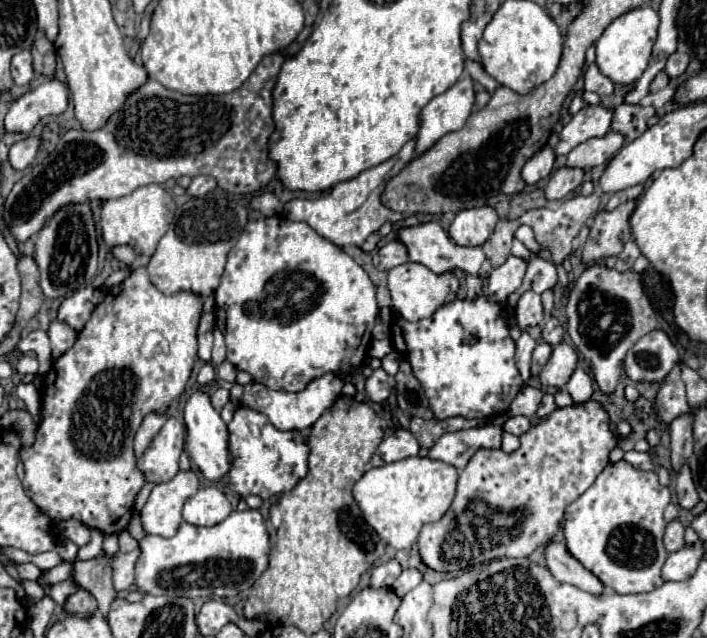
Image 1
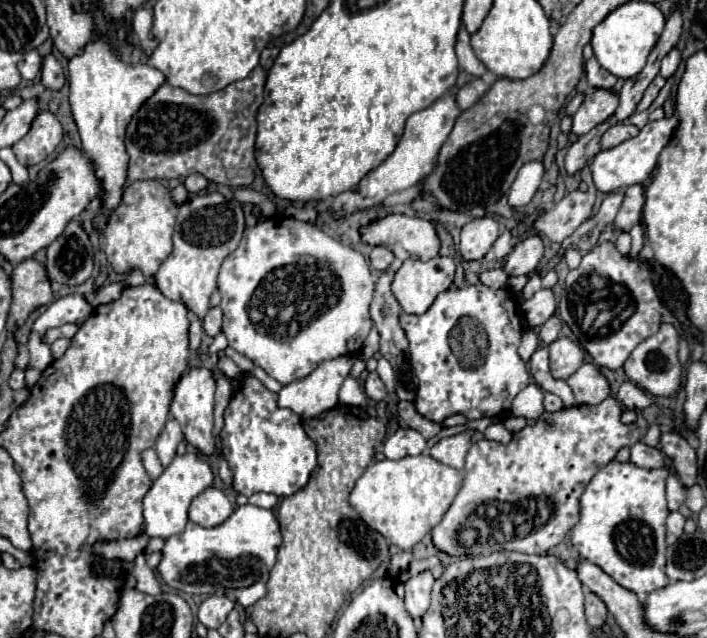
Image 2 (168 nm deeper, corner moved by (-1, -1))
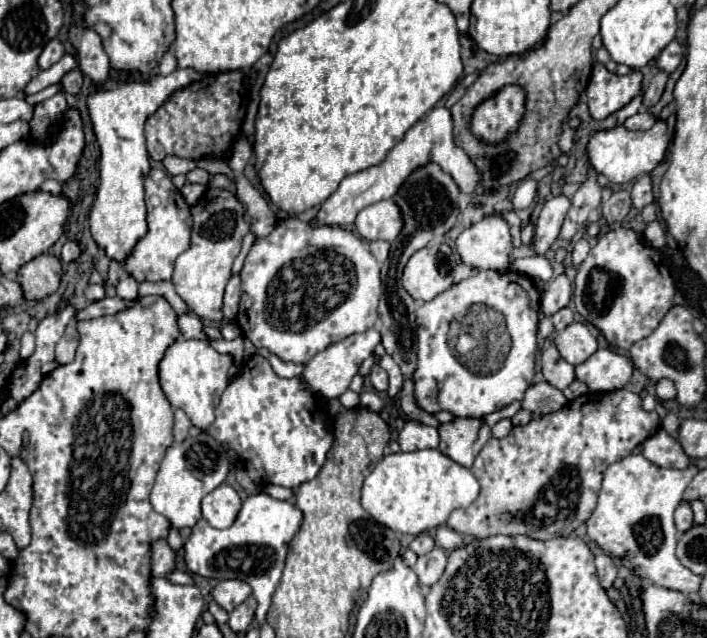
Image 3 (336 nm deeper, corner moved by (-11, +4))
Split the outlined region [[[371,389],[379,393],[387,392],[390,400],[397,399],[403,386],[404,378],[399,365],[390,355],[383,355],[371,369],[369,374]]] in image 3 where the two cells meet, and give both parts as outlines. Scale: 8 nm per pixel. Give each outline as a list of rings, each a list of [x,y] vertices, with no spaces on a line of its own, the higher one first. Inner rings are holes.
[[[388,354],[383,355],[383,357],[381,357],[377,362],[378,365],[388,374],[388,389],[386,392],[389,399],[397,399],[398,393],[400,393],[404,382],[403,374],[400,371],[399,365],[397,365],[395,360],[393,360]]]
[[[378,362],[373,364],[369,374],[371,389],[379,393],[386,392],[388,389],[388,374],[383,368],[378,365]]]

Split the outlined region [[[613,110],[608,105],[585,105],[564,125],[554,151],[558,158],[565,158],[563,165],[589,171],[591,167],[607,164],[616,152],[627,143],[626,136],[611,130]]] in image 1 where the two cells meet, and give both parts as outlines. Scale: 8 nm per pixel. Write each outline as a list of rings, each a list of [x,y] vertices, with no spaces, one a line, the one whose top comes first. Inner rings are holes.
[[[585,105],[564,125],[559,134],[554,151],[558,158],[566,158],[568,153],[592,138],[606,135],[611,128],[613,110],[608,105]]]
[[[610,129],[606,135],[588,139],[574,147],[564,159],[563,165],[589,171],[591,167],[607,164],[607,161],[626,143],[626,136]]]

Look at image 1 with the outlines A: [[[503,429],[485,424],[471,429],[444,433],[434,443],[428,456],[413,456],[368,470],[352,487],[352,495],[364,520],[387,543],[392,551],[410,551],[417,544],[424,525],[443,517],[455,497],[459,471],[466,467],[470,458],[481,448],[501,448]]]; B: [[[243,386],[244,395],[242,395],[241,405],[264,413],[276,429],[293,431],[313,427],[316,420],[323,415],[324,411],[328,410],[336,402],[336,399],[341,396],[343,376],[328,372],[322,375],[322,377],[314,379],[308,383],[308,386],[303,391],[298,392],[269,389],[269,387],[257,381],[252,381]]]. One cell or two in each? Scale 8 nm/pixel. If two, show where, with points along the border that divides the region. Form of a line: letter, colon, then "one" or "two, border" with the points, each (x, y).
A: two, border (426, 456), (443, 460), (451, 464), (458, 471)
B: one

